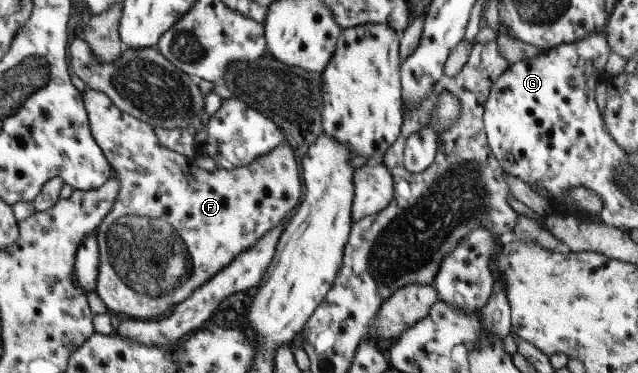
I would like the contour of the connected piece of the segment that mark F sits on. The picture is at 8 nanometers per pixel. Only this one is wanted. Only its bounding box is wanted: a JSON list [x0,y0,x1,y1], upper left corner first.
[82,87,301,319]

